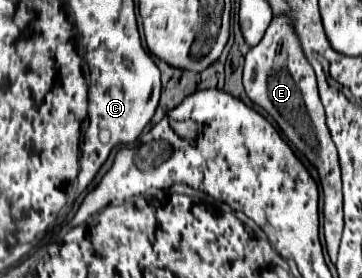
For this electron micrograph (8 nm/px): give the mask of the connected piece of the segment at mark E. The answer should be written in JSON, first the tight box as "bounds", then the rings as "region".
{"bounds":[244,17,342,261],"region":[[[288,17],[272,19],[262,41],[252,47],[246,55],[244,63],[244,89],[248,97],[266,109],[286,133],[288,141],[300,149],[310,163],[316,165],[320,173],[320,181],[324,187],[324,235],[326,249],[332,261],[336,261],[338,245],[342,237],[342,179],[340,179],[340,163],[334,141],[326,127],[324,107],[318,97],[316,75],[306,57],[302,55],[302,47],[298,47],[298,37],[294,35],[292,21]]]}

